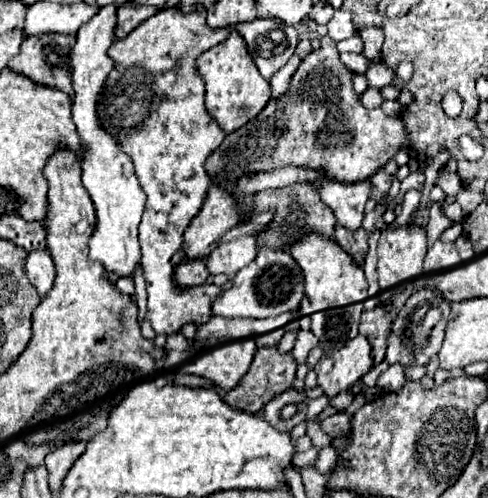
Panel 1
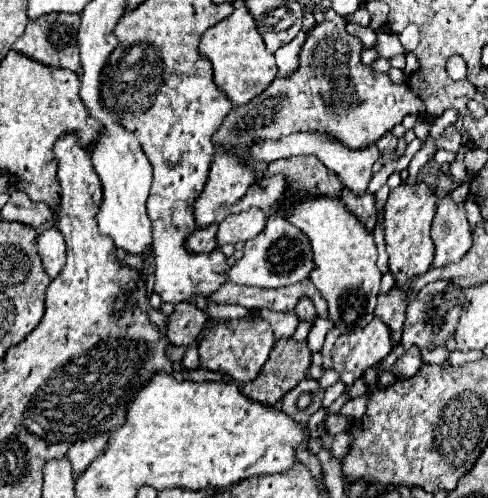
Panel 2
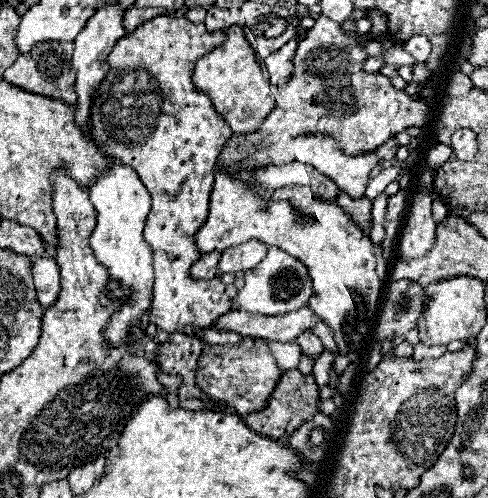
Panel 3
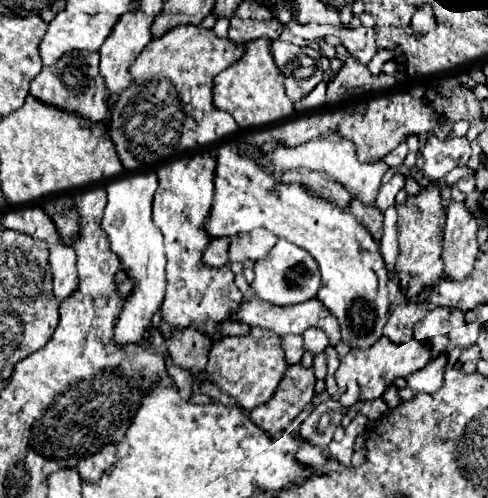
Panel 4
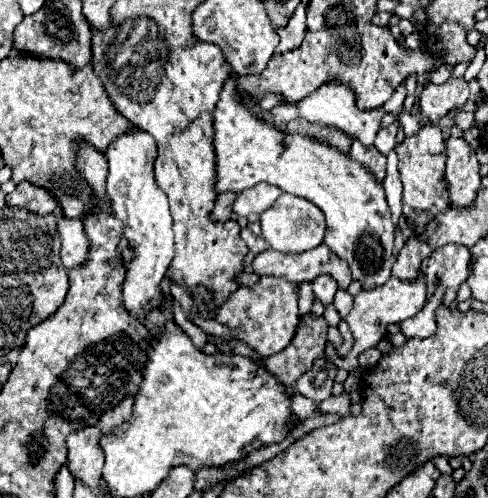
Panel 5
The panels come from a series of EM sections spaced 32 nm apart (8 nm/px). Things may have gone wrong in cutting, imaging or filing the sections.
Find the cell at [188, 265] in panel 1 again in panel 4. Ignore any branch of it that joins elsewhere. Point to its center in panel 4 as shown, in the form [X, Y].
[217, 255]

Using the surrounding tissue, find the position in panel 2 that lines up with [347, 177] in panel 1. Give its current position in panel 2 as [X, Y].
[353, 143]

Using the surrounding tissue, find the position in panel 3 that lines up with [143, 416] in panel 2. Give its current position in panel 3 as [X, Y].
[139, 444]

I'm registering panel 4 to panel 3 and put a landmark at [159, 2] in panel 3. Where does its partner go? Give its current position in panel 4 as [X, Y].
[182, 11]

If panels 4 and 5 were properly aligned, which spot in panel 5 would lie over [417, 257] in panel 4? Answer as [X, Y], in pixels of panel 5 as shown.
[420, 197]

